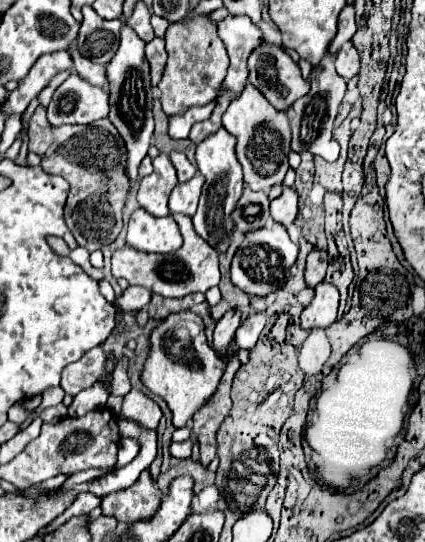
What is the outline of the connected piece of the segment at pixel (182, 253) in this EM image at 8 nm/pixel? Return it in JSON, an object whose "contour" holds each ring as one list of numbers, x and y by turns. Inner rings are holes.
{"contour":[[173,214,173,220,179,224,183,246,175,250,173,254,147,254,131,248,125,244,123,248,113,252,113,276,125,278,129,284,139,284,155,294,161,294,165,298,183,298,193,292,205,292,211,286,219,284,219,252,211,248,205,240,199,240,195,236,195,230,191,228,191,218,185,214]]}

